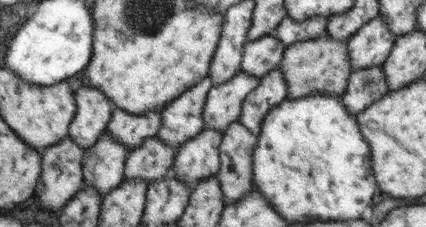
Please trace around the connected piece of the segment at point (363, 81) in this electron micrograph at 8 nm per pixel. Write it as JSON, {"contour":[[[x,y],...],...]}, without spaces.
{"contour":[[[382,66],[351,71],[342,100],[350,114],[357,116],[374,101],[388,93],[389,86]]]}

